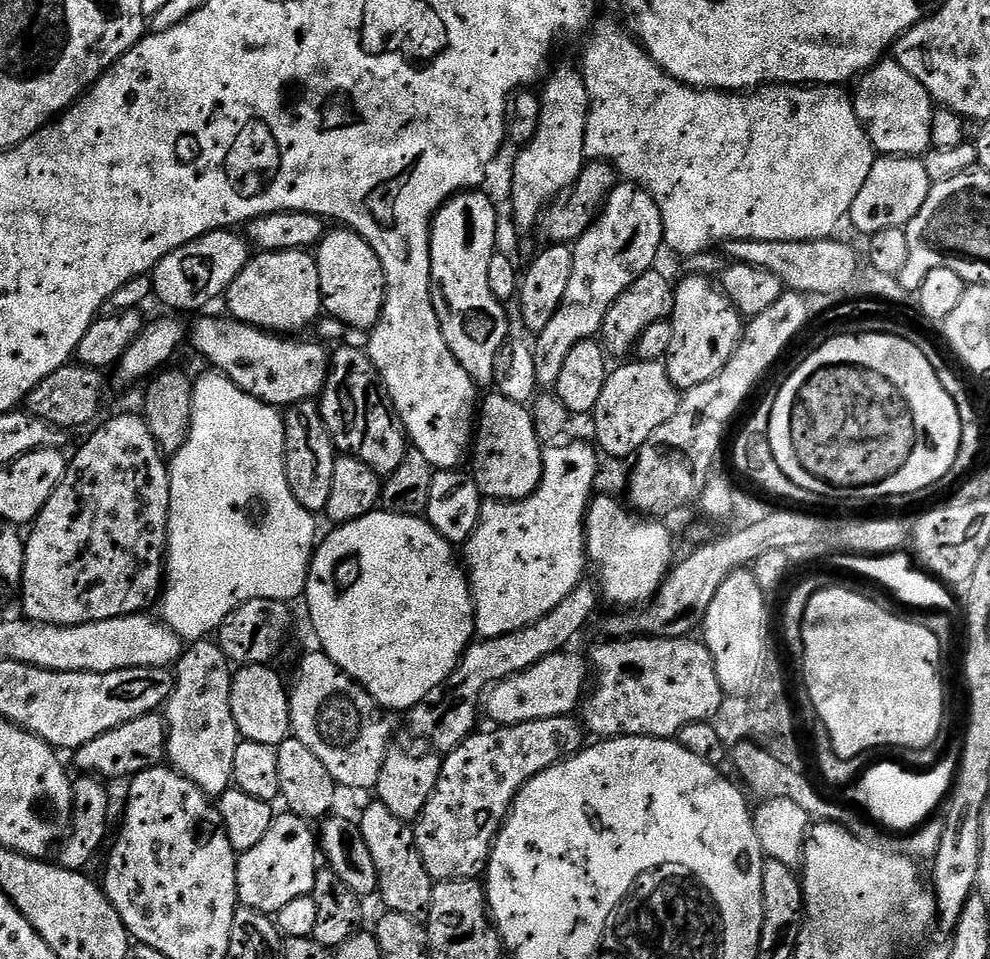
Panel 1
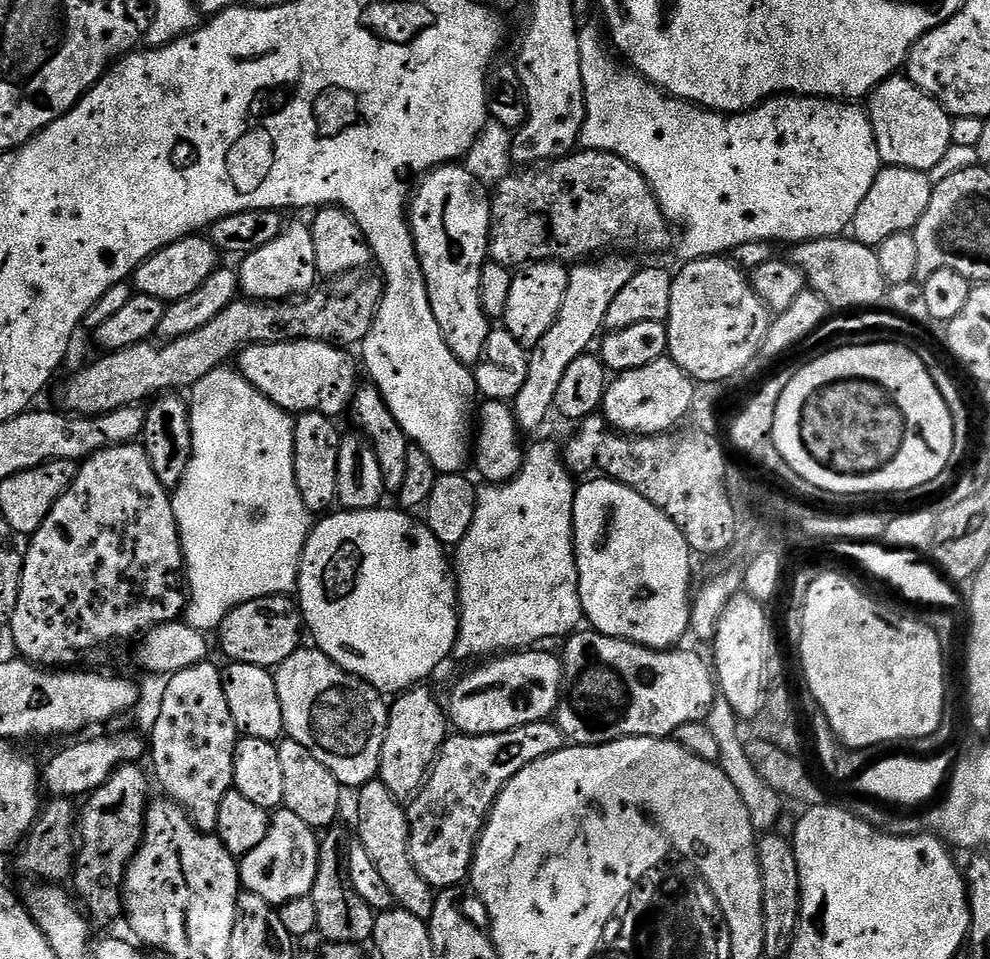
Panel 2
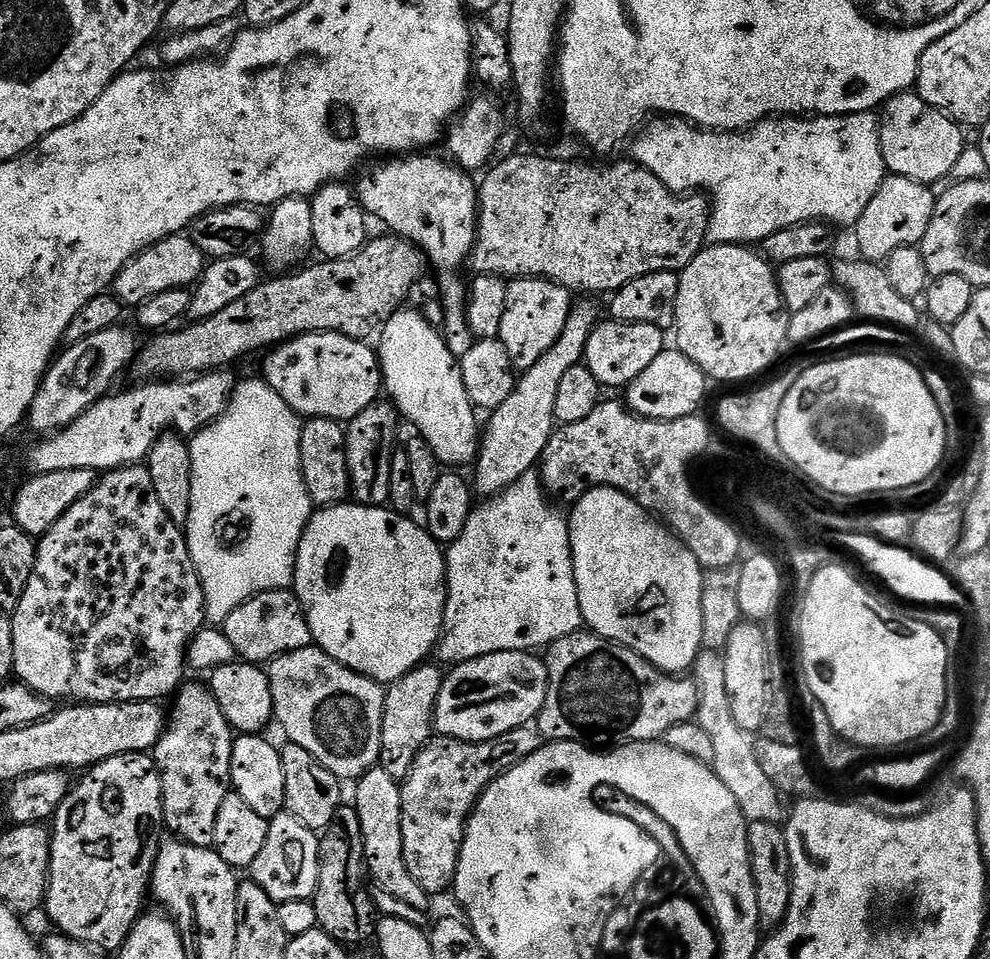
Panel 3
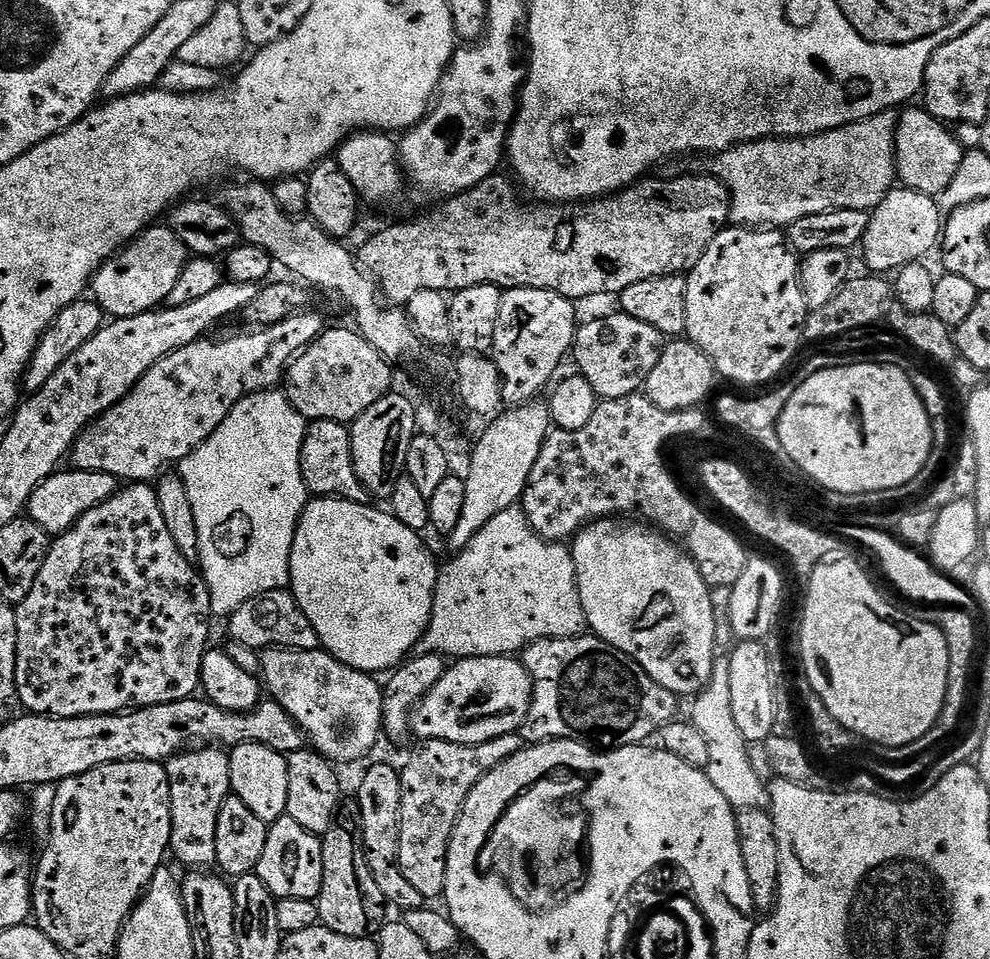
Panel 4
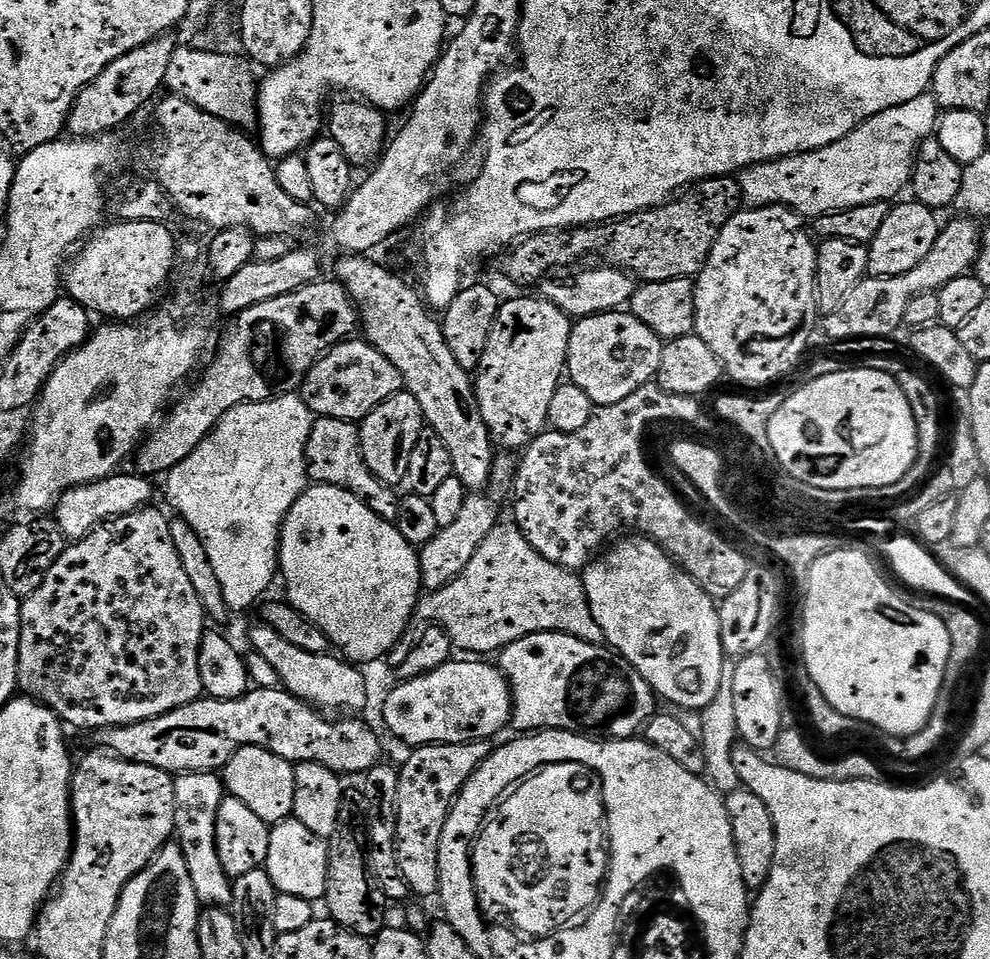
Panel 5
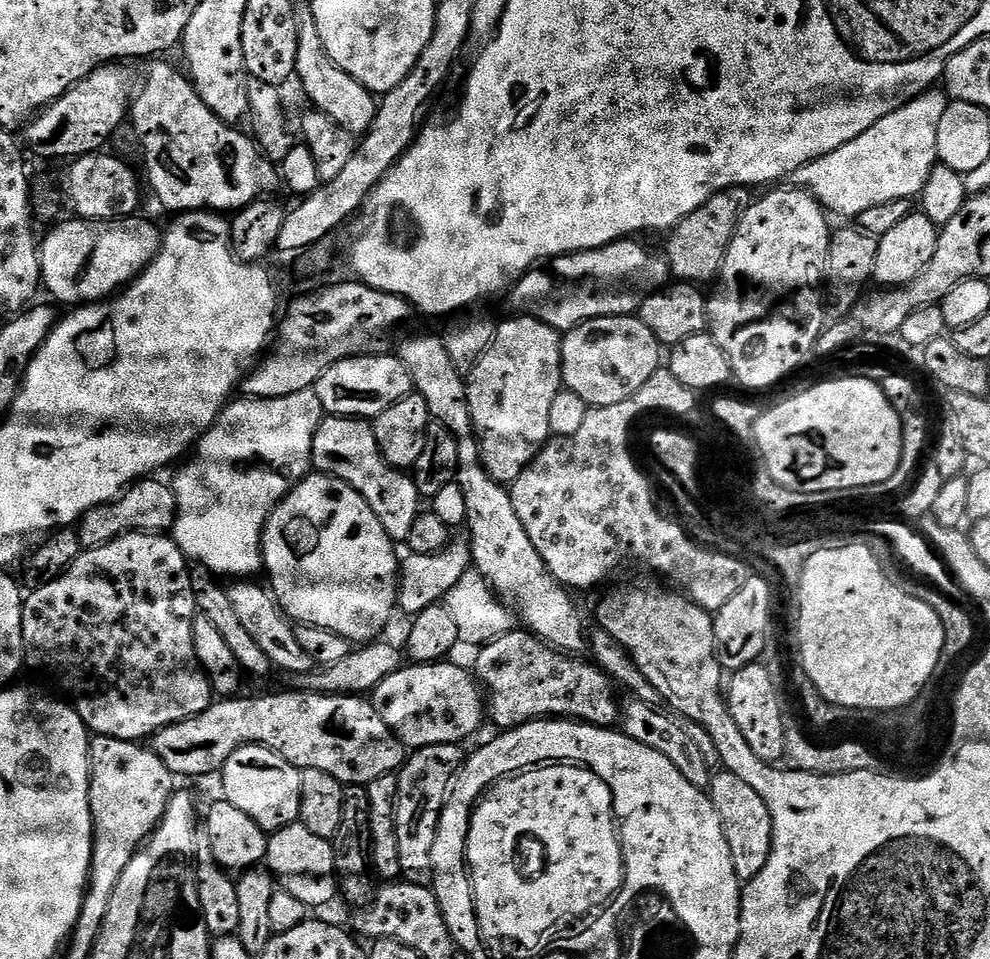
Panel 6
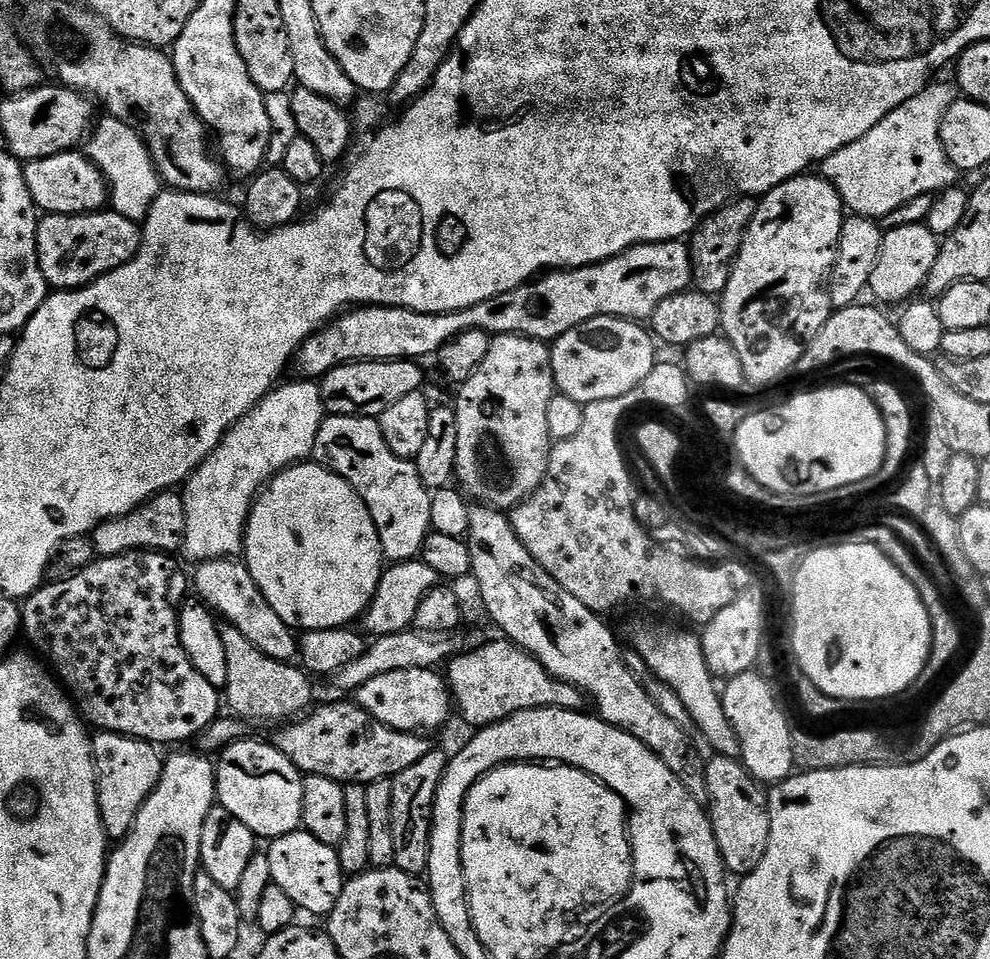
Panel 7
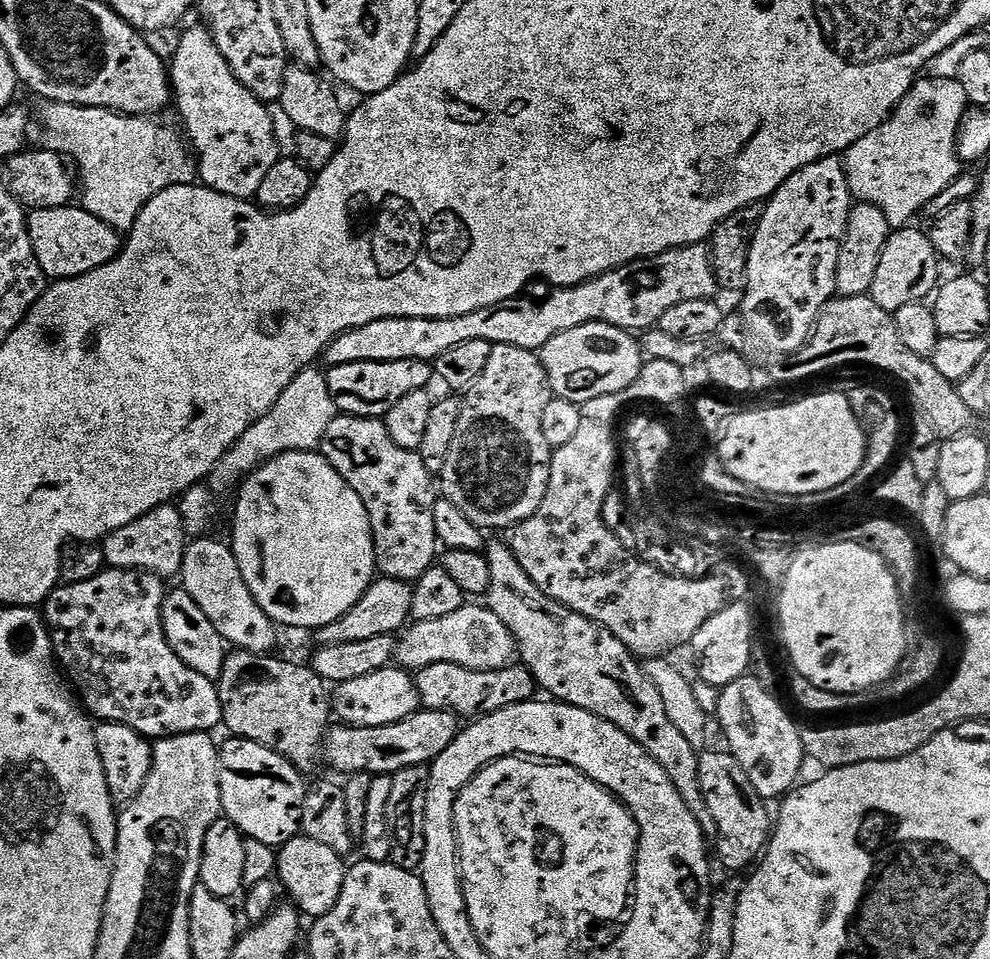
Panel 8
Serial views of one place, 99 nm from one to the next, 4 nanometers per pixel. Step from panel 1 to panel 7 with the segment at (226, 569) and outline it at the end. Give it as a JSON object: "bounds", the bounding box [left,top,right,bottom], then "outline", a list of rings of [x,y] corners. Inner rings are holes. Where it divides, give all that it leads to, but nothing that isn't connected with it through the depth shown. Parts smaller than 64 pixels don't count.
{"bounds":[182,378,326,562],"outline":[[[303,378],[297,381],[297,384],[284,382],[273,388],[265,400],[258,402],[258,406],[254,406],[246,418],[239,420],[225,434],[210,458],[206,458],[206,462],[202,462],[202,466],[198,466],[198,470],[194,470],[184,481],[182,495],[186,506],[186,534],[182,552],[192,562],[239,557],[244,551],[244,531],[256,497],[272,477],[311,457],[314,438],[318,438],[318,430],[326,415],[324,396],[320,392],[319,383]]]}

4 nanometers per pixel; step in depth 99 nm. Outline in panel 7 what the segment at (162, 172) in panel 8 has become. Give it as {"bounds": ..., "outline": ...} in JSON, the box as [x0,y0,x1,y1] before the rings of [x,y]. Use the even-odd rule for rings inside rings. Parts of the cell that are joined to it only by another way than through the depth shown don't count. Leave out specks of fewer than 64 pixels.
{"bounds":[86,118,162,222],"outline":[[[104,118],[95,125],[86,144],[86,155],[100,167],[110,189],[111,211],[122,214],[131,220],[142,222],[148,217],[157,196],[162,191],[160,171],[152,160],[150,150],[145,146],[139,131],[126,122]]]}

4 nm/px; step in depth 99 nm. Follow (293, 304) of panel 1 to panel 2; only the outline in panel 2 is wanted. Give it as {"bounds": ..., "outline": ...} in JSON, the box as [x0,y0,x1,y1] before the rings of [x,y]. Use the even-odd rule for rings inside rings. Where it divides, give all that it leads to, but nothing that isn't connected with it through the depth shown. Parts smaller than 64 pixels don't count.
{"bounds":[238,223,318,302],"outline":[[[285,223],[274,242],[262,246],[262,250],[254,250],[239,261],[238,275],[241,293],[249,300],[284,302],[292,297],[307,296],[317,287],[318,281],[311,227],[307,223]]]}

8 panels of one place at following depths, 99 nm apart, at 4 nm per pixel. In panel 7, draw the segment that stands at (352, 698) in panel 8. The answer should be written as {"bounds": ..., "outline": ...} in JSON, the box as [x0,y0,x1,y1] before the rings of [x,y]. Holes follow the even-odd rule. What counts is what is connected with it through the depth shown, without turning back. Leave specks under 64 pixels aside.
{"bounds":[354,668,454,734],"outline":[[[419,668],[418,670],[394,670],[390,674],[378,674],[378,678],[370,678],[366,686],[362,686],[354,693],[355,703],[365,708],[375,720],[394,730],[432,734],[432,731],[442,727],[447,722],[448,715],[453,715],[454,712],[447,681],[441,673],[440,676],[438,673],[439,671],[431,668]]]}

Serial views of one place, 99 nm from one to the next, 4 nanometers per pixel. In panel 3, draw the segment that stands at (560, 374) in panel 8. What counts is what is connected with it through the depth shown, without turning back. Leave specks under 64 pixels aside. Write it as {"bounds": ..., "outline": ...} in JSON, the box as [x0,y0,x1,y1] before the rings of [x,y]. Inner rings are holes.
{"bounds":[583,318,666,390],"outline":[[[611,318],[605,320],[605,324],[604,321],[597,323],[596,329],[590,334],[583,363],[605,389],[624,390],[634,382],[634,378],[638,378],[638,374],[642,374],[642,370],[646,370],[646,366],[650,366],[650,362],[654,362],[654,358],[658,358],[658,354],[665,352],[666,332],[653,324],[627,324]]]}

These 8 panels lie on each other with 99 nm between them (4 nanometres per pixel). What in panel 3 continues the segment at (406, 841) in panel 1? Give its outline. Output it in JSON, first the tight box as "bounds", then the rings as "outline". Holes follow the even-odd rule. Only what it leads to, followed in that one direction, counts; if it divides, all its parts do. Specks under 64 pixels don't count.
{"bounds":[354,766,430,913],"outline":[[[379,766],[371,768],[355,781],[356,801],[354,807],[361,826],[361,838],[364,843],[364,867],[371,883],[377,889],[398,898],[404,905],[427,913],[430,897],[418,882],[414,882],[410,870],[406,870],[406,858],[402,858],[402,798],[401,781],[390,778],[386,770]]]}

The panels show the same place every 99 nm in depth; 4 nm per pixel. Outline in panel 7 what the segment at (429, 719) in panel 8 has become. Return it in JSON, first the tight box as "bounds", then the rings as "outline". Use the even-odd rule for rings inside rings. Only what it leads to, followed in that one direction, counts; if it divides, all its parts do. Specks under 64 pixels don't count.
{"bounds":[275,702,434,785],"outline":[[[355,702],[324,704],[307,714],[275,729],[276,749],[302,774],[337,780],[342,785],[372,784],[402,774],[406,766],[414,766],[426,754],[434,751],[427,735],[419,732],[399,732],[375,720],[365,708]]]}

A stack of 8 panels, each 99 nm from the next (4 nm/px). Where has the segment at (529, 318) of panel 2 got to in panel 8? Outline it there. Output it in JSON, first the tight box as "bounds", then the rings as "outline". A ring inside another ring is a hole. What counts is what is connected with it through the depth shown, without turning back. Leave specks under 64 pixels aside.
{"bounds":[438,344,554,530],"outline":[[[505,344],[492,345],[486,370],[482,370],[478,382],[471,384],[467,392],[463,393],[464,409],[458,418],[458,434],[454,434],[446,466],[438,473],[438,484],[443,499],[454,502],[454,506],[458,506],[458,510],[462,510],[462,514],[466,514],[466,518],[470,518],[470,522],[474,522],[481,530],[511,529],[513,524],[520,524],[530,518],[530,514],[538,510],[542,498],[546,498],[554,449],[542,435],[542,413],[553,398],[539,355],[522,350],[522,346]]]}

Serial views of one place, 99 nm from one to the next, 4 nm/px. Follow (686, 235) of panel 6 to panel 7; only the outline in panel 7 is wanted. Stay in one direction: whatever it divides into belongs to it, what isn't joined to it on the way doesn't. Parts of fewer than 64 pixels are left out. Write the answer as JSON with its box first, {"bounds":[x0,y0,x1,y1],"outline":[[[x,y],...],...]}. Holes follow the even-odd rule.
{"bounds":[690,196,757,297],"outline":[[[741,196],[723,204],[717,212],[711,212],[705,220],[700,221],[699,228],[690,237],[692,249],[692,275],[699,291],[707,296],[719,297],[730,282],[732,263],[740,253],[746,230],[756,213],[757,201],[751,196]]]}

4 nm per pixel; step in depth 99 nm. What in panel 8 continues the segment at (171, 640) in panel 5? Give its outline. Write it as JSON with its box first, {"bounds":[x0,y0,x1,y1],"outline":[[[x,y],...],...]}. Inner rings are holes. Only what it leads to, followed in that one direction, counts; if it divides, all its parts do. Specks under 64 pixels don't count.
{"bounds":[42,568,224,742],"outline":[[[108,568],[97,574],[96,577],[90,578],[89,581],[78,582],[77,584],[61,583],[50,593],[42,605],[42,615],[44,621],[48,623],[48,631],[52,633],[52,644],[56,648],[57,661],[65,677],[70,681],[71,687],[78,693],[83,707],[97,721],[109,724],[125,724],[134,730],[138,730],[138,734],[148,737],[153,742],[165,740],[168,736],[181,736],[191,732],[211,733],[212,728],[217,727],[219,729],[224,722],[219,687],[210,678],[198,674],[198,670],[190,670],[190,666],[186,666],[186,662],[182,662],[182,658],[178,658],[178,654],[174,654],[174,650],[166,638],[164,623],[162,622],[166,595],[164,584],[165,581],[161,577],[155,576],[153,572],[135,572],[134,570],[122,570],[121,568]]]}

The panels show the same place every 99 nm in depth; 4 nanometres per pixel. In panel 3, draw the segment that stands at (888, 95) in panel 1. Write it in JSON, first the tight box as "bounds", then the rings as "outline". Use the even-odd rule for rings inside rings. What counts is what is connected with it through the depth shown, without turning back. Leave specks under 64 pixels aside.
{"bounds":[878,90,966,186],"outline":[[[915,90],[900,92],[887,100],[878,119],[884,167],[891,175],[910,178],[929,186],[935,186],[951,177],[954,166],[966,147],[961,125],[946,114],[934,110],[934,106],[926,103]]]}

